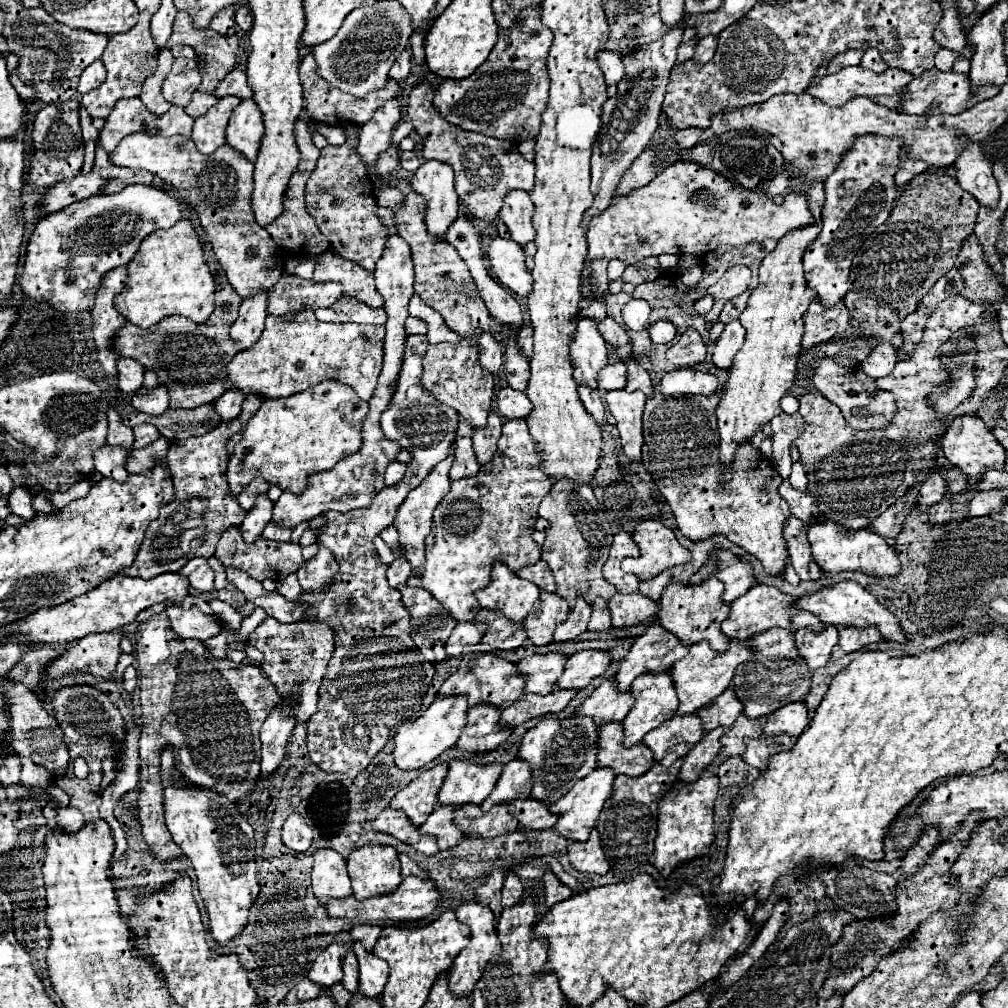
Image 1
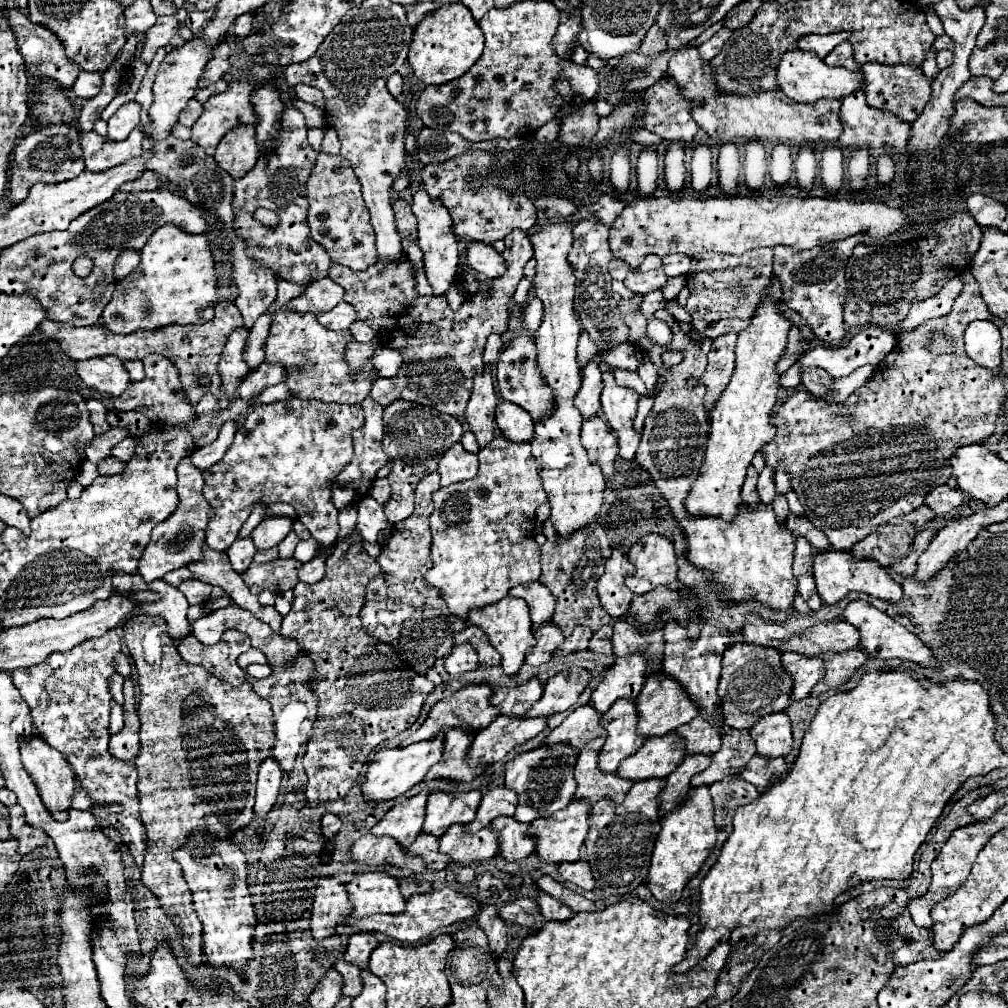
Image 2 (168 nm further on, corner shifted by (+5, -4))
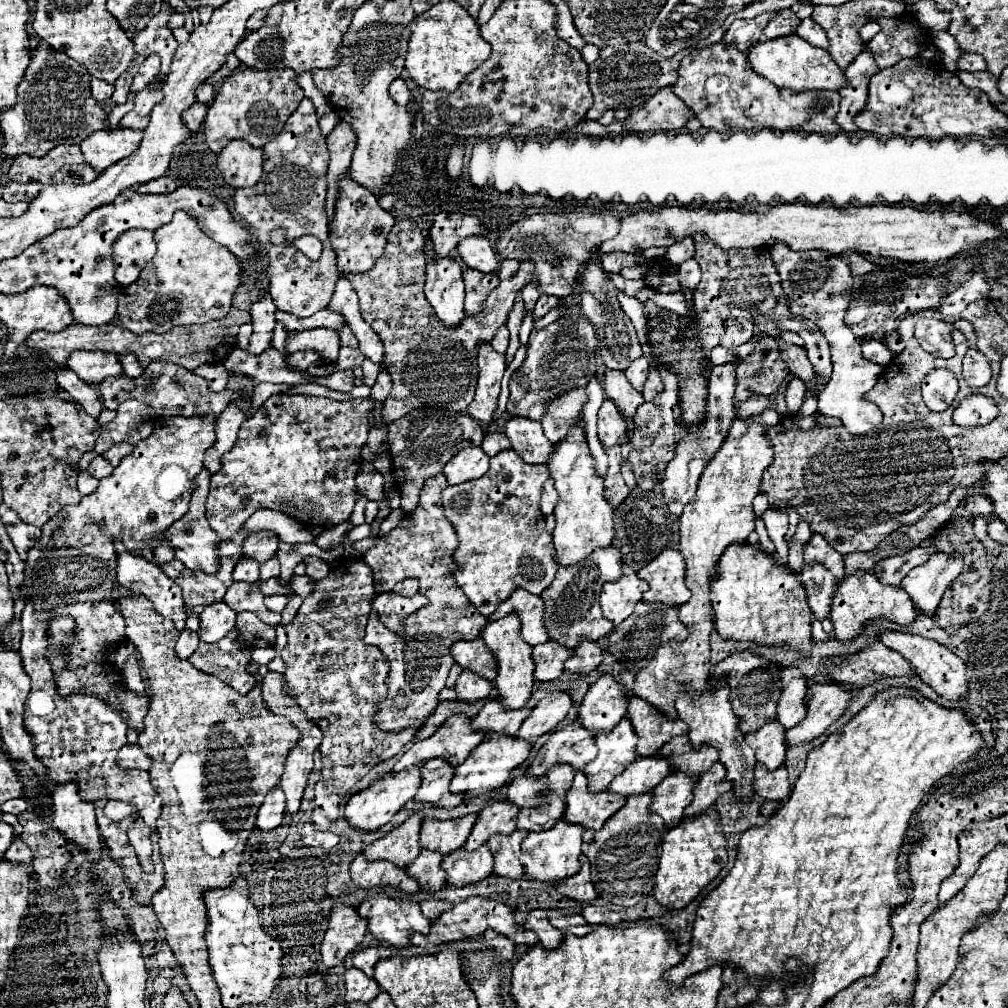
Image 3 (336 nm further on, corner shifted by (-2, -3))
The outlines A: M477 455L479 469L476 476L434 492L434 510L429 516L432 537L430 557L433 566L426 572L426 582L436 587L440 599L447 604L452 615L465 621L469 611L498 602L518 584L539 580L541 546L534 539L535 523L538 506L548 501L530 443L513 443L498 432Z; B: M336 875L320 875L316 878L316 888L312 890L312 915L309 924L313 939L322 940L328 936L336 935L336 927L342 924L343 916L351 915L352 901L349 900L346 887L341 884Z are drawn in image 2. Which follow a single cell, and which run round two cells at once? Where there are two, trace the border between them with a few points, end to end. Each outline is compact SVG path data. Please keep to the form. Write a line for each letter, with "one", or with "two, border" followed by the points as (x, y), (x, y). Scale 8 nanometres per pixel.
A: one
B: one

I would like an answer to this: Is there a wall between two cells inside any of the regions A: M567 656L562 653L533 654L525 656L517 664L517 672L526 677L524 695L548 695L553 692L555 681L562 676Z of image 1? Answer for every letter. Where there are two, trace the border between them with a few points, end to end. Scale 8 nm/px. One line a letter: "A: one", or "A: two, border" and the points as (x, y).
A: one

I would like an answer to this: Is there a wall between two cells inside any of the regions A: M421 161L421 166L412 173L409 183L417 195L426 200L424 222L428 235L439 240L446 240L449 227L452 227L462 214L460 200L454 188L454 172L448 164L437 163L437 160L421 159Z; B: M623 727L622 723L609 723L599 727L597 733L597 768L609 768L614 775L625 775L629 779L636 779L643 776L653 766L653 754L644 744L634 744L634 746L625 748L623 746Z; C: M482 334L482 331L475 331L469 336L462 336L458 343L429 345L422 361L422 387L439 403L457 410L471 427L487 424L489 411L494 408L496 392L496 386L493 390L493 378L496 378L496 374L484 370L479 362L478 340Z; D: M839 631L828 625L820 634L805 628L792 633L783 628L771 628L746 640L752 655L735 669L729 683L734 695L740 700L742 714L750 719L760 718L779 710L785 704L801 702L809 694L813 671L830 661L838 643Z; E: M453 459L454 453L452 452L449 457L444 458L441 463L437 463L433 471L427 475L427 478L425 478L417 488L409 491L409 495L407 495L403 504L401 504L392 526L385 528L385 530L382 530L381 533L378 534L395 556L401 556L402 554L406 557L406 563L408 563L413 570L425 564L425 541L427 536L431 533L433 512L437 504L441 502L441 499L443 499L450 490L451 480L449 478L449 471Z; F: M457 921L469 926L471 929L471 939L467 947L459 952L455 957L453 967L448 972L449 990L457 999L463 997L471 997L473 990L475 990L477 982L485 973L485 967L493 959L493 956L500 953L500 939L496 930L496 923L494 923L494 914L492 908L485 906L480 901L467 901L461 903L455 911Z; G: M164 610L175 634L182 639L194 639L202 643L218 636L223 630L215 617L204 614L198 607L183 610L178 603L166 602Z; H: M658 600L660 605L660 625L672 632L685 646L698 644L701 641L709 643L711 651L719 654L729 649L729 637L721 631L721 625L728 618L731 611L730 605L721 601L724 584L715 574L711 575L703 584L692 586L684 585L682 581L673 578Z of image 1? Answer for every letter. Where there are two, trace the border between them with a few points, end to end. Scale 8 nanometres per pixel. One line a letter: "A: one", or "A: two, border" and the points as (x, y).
A: one
B: one
C: one
D: two, border (794, 633), (793, 643), (796, 654), (812, 672)
E: two, border (392, 524), (398, 533), (398, 541), (402, 553)
F: one
G: one
H: one

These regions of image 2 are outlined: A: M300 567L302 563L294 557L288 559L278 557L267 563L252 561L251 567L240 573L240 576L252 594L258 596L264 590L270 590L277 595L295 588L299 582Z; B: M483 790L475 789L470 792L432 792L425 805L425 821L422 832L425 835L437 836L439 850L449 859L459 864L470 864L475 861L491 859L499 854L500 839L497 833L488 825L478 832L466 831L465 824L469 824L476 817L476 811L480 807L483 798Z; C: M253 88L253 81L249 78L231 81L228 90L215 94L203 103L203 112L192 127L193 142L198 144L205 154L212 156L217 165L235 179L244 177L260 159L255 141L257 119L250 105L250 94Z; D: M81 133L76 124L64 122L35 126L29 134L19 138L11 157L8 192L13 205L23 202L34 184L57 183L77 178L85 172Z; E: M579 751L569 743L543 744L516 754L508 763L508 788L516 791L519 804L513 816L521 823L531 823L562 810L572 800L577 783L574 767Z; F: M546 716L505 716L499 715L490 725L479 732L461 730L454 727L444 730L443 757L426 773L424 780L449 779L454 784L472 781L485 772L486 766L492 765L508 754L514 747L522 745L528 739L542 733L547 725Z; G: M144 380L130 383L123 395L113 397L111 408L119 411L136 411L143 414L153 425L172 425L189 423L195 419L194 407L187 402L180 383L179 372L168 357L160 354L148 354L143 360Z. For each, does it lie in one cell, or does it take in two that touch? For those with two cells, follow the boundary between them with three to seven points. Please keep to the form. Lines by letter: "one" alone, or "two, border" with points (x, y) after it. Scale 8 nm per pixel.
A: one
B: two, border (464, 825), (456, 822), (438, 838)
C: two, border (254, 125), (247, 122), (232, 127), (217, 143), (213, 157)
D: one
E: one
F: two, border (476, 733), (467, 750), (467, 761), (472, 766), (476, 764), (485, 766)
G: one

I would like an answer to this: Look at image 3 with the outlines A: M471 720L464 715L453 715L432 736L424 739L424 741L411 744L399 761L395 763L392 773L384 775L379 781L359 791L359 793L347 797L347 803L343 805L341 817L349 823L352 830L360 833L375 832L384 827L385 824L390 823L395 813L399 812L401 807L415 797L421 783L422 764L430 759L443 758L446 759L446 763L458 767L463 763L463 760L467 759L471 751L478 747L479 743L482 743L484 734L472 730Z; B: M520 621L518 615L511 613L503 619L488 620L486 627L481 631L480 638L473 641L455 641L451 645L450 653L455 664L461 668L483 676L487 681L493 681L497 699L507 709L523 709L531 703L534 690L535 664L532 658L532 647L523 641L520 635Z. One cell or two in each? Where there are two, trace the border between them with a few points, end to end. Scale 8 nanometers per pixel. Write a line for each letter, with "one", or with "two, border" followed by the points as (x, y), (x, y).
A: two, border (421, 764), (406, 769), (392, 773)
B: two, border (480, 637), (494, 656), (496, 674), (493, 681)

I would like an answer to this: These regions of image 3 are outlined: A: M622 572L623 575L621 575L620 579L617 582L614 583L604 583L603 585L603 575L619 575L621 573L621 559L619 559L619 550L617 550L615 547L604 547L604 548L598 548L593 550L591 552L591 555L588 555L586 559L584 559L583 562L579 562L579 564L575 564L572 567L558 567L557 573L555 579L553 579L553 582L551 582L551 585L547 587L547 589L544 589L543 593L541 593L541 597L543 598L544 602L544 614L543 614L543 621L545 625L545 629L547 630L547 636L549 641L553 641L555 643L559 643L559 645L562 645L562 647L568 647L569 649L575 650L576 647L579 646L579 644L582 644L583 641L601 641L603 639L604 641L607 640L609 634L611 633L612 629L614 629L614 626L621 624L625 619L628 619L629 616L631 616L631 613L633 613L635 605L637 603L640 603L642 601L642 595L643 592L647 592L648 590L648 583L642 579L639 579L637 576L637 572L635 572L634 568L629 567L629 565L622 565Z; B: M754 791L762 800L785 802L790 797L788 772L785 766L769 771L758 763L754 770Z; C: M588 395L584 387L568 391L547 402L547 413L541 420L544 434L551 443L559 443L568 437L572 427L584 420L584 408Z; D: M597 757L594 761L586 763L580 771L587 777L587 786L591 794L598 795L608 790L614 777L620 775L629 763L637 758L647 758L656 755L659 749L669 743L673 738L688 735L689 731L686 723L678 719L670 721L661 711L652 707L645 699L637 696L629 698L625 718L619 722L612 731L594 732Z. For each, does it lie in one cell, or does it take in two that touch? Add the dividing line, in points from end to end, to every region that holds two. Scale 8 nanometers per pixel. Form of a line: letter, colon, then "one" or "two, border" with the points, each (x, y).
A: two, border (603, 585), (599, 596), (600, 609), (602, 614), (614, 625)
B: one
C: one
D: two, border (625, 718), (630, 720), (636, 735), (637, 741), (634, 749), (638, 757)

